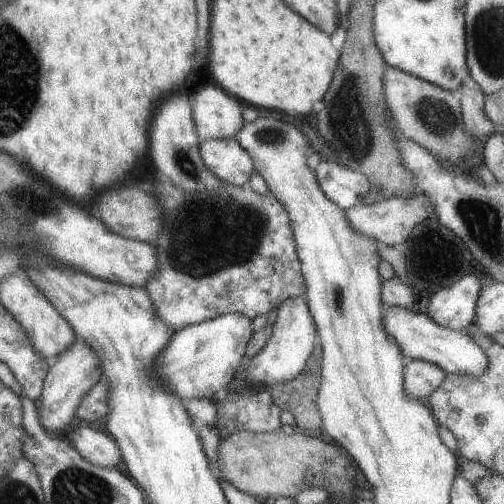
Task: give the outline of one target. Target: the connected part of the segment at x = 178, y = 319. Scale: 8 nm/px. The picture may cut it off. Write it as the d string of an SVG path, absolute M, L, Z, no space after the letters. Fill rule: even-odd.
M167 179L163 180L164 184L154 182L156 192L151 192L164 214L162 230L153 245L158 270L152 278L148 278L145 289L154 302L158 318L166 326L180 331L228 312L238 312L254 320L262 314L268 315L288 298L300 297L306 292L302 264L286 208L270 190L266 194L258 194L248 184L237 186L223 182L220 190L190 192Z

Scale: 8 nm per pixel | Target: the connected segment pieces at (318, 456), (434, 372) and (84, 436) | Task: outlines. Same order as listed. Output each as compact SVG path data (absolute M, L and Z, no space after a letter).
M297 429L290 435L281 431L251 432L238 430L238 432L220 440L218 452L216 452L216 462L218 462L217 478L220 481L229 482L237 490L269 502L281 496L295 498L302 490L310 486L324 488L329 496L333 495L340 498L352 497L358 489L356 488L357 482L354 480L356 470L346 454L342 454L334 444L324 442L316 434L303 433Z
M412 359L404 370L404 390L416 400L424 402L444 382L446 372L430 362Z
M81 426L68 434L72 446L90 464L100 468L116 468L122 460L122 452L115 440L108 434L94 430L90 426Z

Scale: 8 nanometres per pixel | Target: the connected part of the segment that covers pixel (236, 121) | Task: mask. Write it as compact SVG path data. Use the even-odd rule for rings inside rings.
M212 84L200 86L190 100L194 129L201 140L233 139L245 124L242 103Z

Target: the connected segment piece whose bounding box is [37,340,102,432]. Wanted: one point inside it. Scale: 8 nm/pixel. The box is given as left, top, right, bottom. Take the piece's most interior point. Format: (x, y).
(71, 375)

